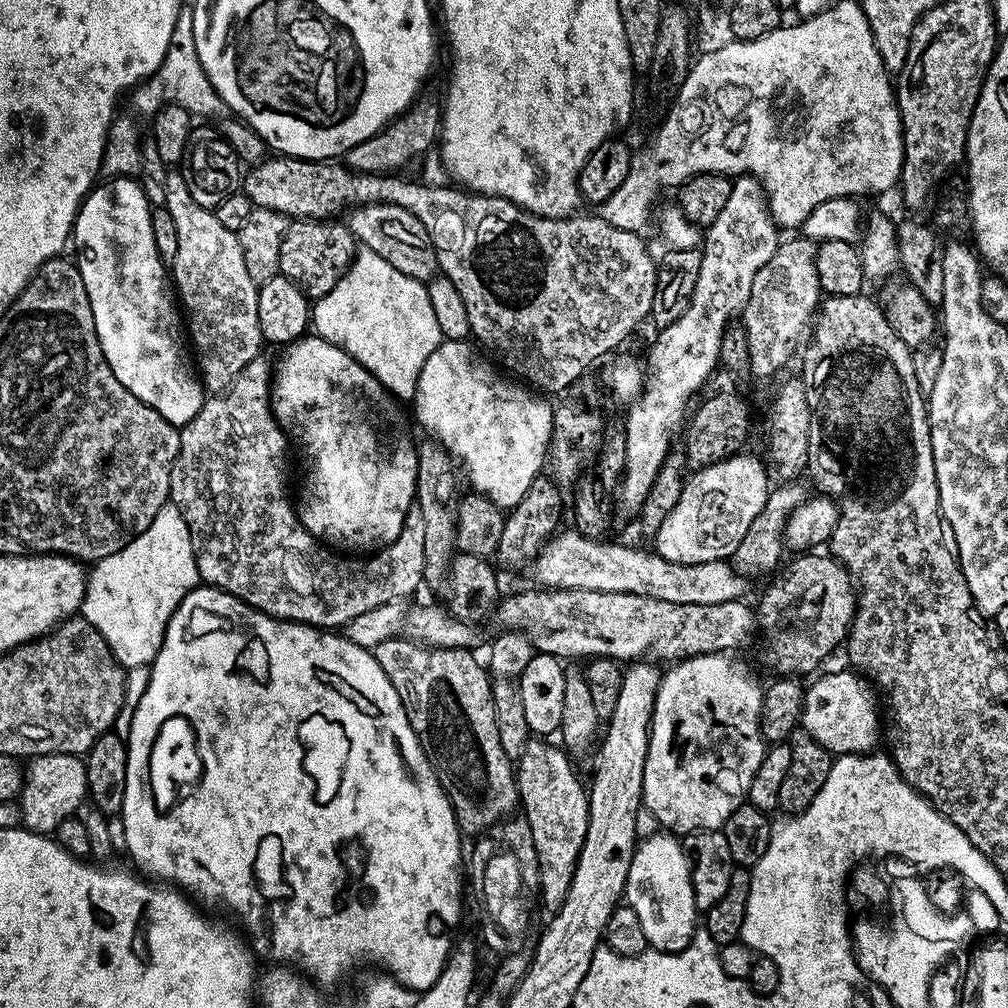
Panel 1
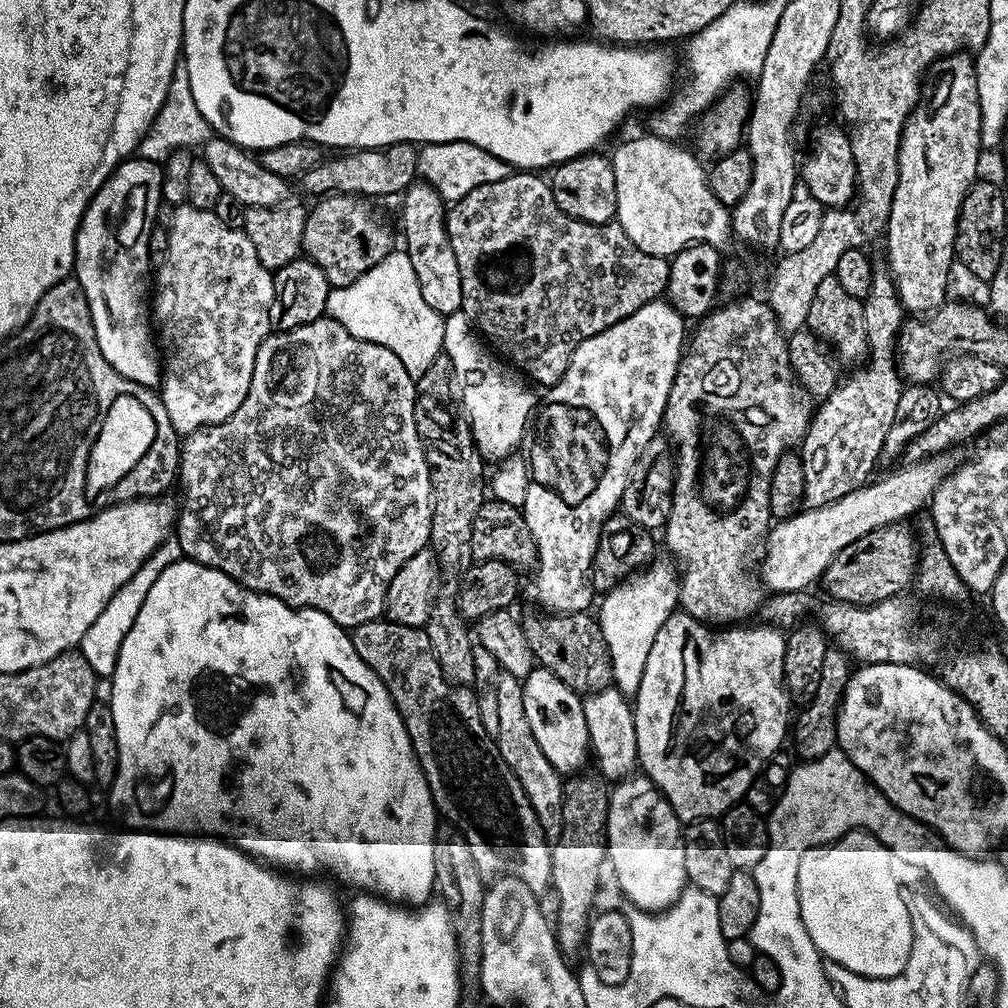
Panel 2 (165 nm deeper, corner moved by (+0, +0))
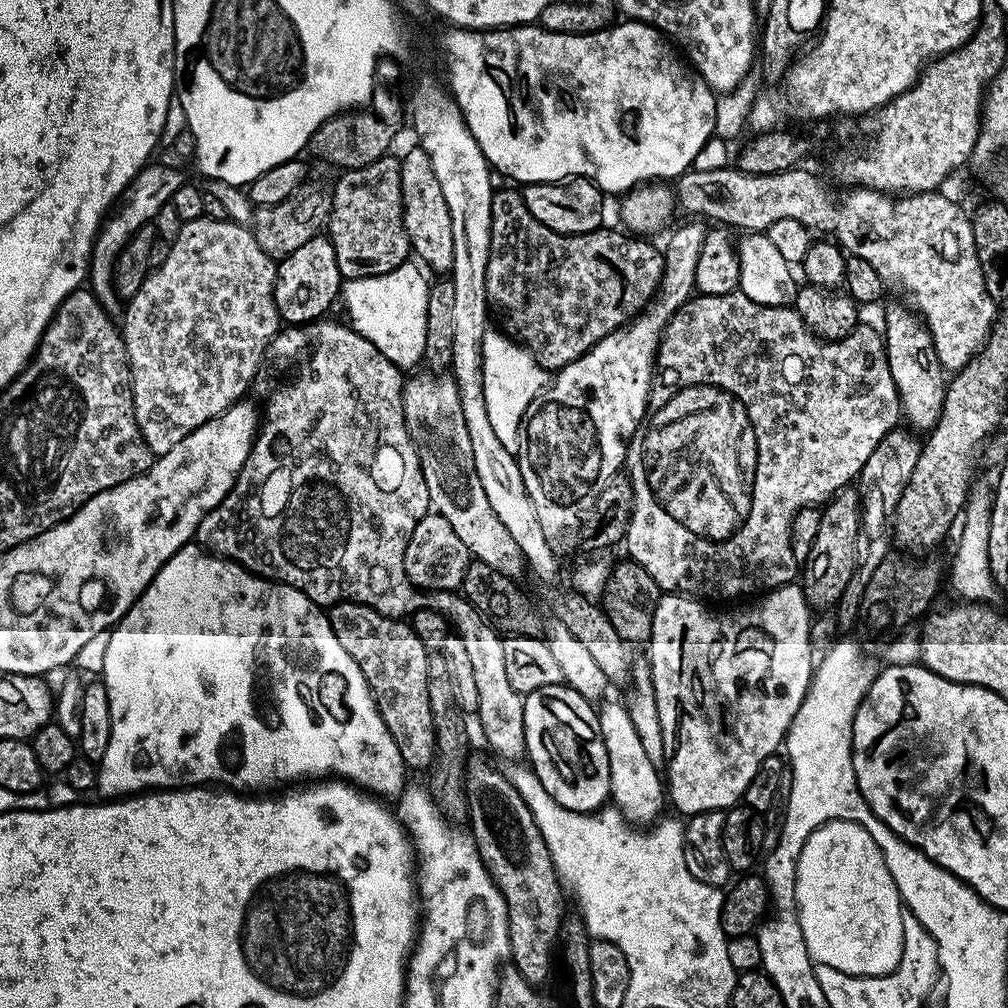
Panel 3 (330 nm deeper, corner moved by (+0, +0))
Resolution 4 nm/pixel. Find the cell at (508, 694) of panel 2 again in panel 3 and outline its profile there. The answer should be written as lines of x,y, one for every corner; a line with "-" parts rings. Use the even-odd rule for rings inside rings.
329,318
321,319
319,322
308,326
292,326
287,330
277,331
276,336
268,343
267,355
280,368
296,368
304,364
297,374
296,380
288,380
280,384
272,392
268,405
262,408
262,423
256,433
256,440
252,444
250,454
234,482
234,486
222,498
222,502
214,510
210,510
202,518
202,522
196,528
194,537
199,547
217,555
223,556
225,560
232,560
247,568
254,576
262,576
265,580
277,580
279,583
288,584
292,588
302,590
306,598
310,598
321,606
338,604
342,600
353,600
359,604
370,606
376,612
380,612
386,618
408,618
419,608
432,608
441,616
450,621
455,635
462,638
462,646
466,646
466,658
470,658
470,667
474,669
474,682
478,686
478,710
475,715
480,719
480,728
488,739
488,744
500,756
508,760
516,760
525,755
524,747
524,696
514,686
510,686
510,678
506,678
506,650
501,633
488,623
487,619
476,609
463,595
451,592
427,592
416,588
410,582
410,578
404,569
404,555
406,546
410,542
410,534
414,534
414,526
422,517
427,516
430,511
428,502
428,491
426,490
426,478
422,474
422,466
418,462
416,447
412,445
410,434
404,425
404,411
402,410
402,398
404,397
405,373
396,367
394,362
386,358
362,334
358,334
350,326
344,328
335,324

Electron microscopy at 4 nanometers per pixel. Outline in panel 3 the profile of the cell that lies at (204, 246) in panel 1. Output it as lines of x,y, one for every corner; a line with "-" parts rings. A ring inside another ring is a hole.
203,215
199,220
186,220
178,238
171,241
171,248
166,262
162,266
151,269
147,278
138,286
138,294
134,294
127,301
128,309
124,312
124,324
122,323
122,335
124,349
128,351
128,372
132,375
132,401
134,402
134,414
140,427
142,438
146,446
156,456
166,454
186,434
198,430
206,422
210,422
215,416
221,416
232,404
241,399
240,396
252,384
256,371
260,368
260,359
265,359
268,351
268,343
275,338
282,321
280,312
274,302
274,286
276,285
276,264
266,253
260,249
251,231
245,225
235,224
233,220
211,220

